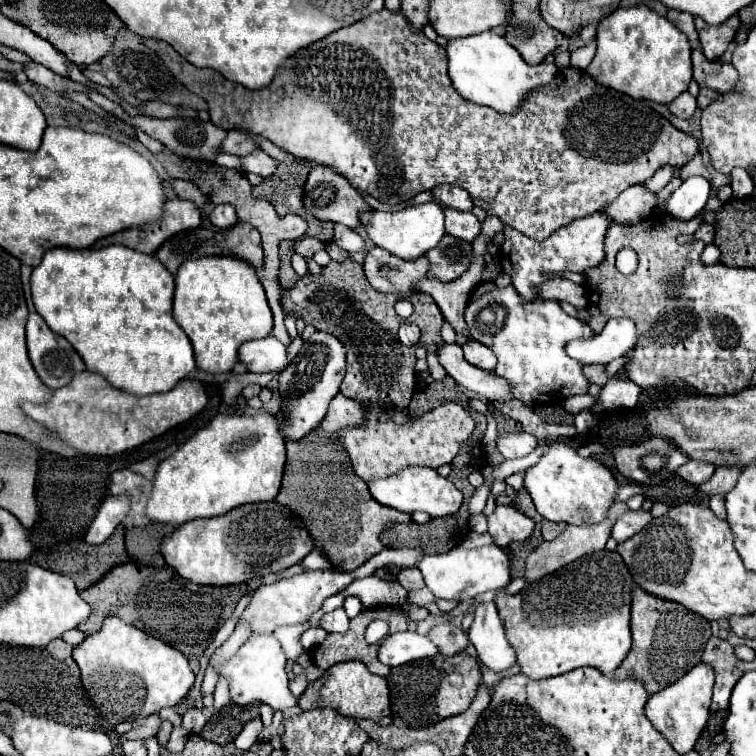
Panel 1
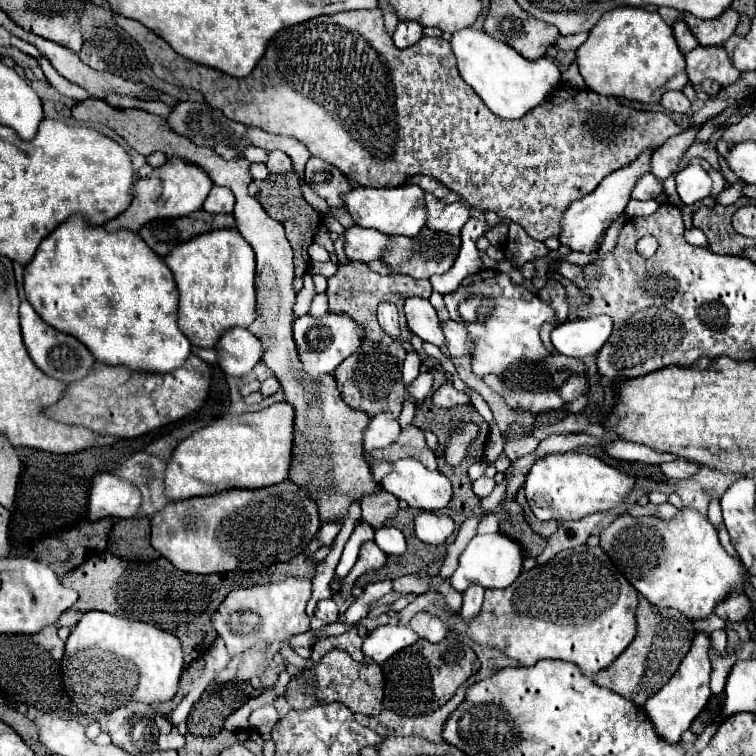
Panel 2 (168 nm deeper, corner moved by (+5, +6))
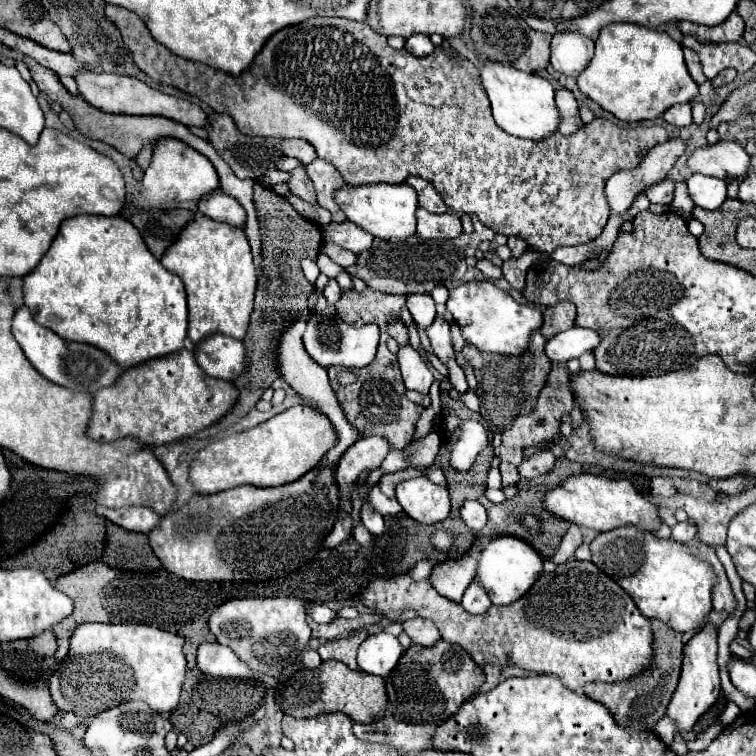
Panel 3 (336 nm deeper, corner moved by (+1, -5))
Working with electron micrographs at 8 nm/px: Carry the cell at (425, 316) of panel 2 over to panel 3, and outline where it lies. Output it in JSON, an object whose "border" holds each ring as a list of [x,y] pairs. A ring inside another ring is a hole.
{"border":[[[410,293],[410,295],[406,295],[406,307],[410,309],[418,327],[426,329],[428,325],[432,325],[432,319],[436,317],[436,307],[434,307],[432,295]]]}

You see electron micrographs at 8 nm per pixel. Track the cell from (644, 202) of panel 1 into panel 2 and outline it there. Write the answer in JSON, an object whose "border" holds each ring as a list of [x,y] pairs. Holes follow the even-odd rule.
{"border":[[[644,174],[642,178],[638,178],[638,182],[632,188],[630,198],[632,200],[652,200],[662,192],[662,184],[658,178],[654,178],[652,174]]]}

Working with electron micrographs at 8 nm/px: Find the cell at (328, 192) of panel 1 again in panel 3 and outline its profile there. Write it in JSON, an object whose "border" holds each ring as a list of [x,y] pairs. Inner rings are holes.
{"border":[[[314,159],[304,169],[306,169],[306,175],[312,179],[312,183],[316,187],[318,205],[328,209],[330,213],[338,211],[340,207],[336,207],[336,201],[334,201],[332,195],[340,185],[344,185],[342,175],[330,163],[326,163],[324,159]]]}

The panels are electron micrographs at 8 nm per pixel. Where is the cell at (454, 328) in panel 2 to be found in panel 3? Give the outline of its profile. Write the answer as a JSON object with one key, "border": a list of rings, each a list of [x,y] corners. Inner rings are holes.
{"border":[[[436,315],[434,323],[426,329],[426,335],[428,335],[430,343],[432,343],[432,351],[440,357],[442,363],[456,357],[456,351],[454,351],[452,341],[450,341],[450,323],[444,317]]]}

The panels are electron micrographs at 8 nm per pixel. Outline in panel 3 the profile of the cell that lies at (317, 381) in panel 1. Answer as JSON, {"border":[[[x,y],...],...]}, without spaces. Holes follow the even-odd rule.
{"border":[[[312,315],[308,319],[308,327],[304,331],[304,347],[310,353],[310,357],[320,363],[322,367],[332,367],[332,365],[344,365],[344,367],[364,367],[368,365],[378,347],[378,333],[372,327],[348,327],[340,317],[330,315]]]}

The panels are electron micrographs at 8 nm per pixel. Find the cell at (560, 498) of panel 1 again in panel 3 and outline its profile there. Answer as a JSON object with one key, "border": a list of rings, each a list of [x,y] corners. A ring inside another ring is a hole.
{"border":[[[582,473],[578,477],[568,479],[568,483],[560,483],[556,491],[548,491],[548,495],[544,495],[544,503],[548,503],[548,511],[552,511],[554,515],[560,515],[570,523],[588,529],[596,529],[600,533],[624,525],[640,525],[640,531],[656,531],[660,527],[658,507],[652,505],[646,497],[642,497],[628,479],[614,481]]]}

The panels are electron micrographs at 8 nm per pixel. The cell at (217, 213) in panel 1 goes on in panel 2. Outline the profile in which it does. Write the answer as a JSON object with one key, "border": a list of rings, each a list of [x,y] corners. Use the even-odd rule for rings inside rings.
{"border":[[[214,186],[202,208],[210,214],[230,214],[232,208],[234,208],[234,196],[228,188]]]}

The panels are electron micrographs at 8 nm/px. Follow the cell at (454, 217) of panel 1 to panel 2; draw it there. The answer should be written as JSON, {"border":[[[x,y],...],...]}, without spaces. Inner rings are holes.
{"border":[[[430,192],[426,194],[426,210],[428,210],[428,228],[438,232],[448,232],[458,236],[464,222],[466,222],[466,208],[464,202],[444,204]]]}

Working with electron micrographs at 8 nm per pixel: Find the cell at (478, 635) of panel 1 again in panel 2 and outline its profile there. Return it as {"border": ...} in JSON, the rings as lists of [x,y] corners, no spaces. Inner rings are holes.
{"border":[[[470,586],[464,592],[464,606],[460,610],[460,618],[470,624],[472,620],[476,620],[476,616],[482,610],[482,600],[484,600],[484,588],[482,586]]]}

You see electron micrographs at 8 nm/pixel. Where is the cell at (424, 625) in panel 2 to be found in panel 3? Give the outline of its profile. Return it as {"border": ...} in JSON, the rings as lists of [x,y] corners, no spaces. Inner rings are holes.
{"border":[[[422,617],[406,619],[406,621],[402,621],[402,627],[404,627],[404,633],[416,645],[430,647],[430,645],[434,645],[440,639],[440,633],[438,633],[436,625],[430,619],[422,619]]]}

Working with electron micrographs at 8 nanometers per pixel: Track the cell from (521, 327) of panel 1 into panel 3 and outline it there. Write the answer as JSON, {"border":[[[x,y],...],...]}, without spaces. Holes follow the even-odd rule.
{"border":[[[486,279],[468,281],[450,289],[450,299],[446,305],[452,311],[456,325],[462,329],[464,339],[476,345],[482,353],[522,355],[528,347],[532,331],[542,325],[542,313],[538,309],[516,303],[508,291],[502,291]]]}

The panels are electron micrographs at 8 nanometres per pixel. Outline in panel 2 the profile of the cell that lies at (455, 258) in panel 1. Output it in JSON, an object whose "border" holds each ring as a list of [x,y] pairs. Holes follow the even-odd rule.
{"border":[[[424,228],[424,232],[420,232],[420,236],[416,238],[404,238],[404,236],[394,238],[392,236],[390,244],[392,244],[392,252],[388,252],[388,260],[384,262],[392,266],[396,274],[408,274],[412,278],[430,278],[434,274],[444,274],[452,268],[458,256],[458,250],[460,250],[460,236]]]}

